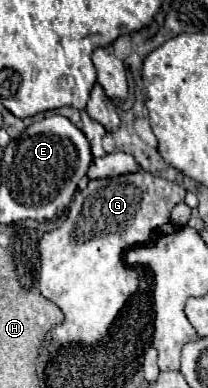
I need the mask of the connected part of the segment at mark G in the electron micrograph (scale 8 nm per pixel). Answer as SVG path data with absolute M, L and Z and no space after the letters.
M144 169L108 179L92 179L84 191L78 191L74 195L68 207L66 221L58 229L44 233L38 243L42 263L40 293L52 303L56 303L64 313L64 321L52 329L54 341L58 341L60 345L96 345L100 339L104 339L104 335L108 335L108 329L116 319L118 311L124 307L126 299L138 289L138 273L126 265L124 253L136 245L146 243L154 229L168 223L170 211L174 209L174 205L184 201L184 195L186 189L182 185L170 183Z

